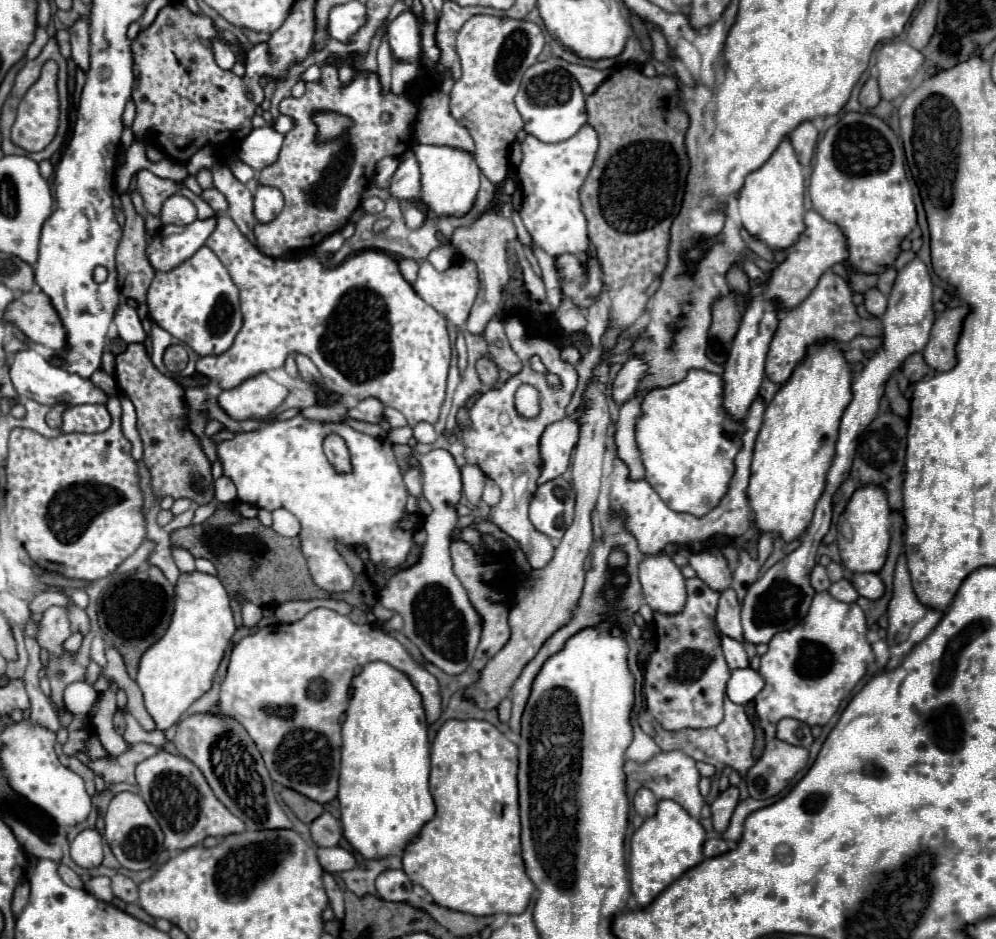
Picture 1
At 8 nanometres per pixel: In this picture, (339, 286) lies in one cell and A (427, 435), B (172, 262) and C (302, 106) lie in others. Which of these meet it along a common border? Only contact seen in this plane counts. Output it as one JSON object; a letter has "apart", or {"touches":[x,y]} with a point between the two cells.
{"A":{"touches":[427,422]},"B":{"touches":[212,230]},"C":{"touches":[268,255]}}

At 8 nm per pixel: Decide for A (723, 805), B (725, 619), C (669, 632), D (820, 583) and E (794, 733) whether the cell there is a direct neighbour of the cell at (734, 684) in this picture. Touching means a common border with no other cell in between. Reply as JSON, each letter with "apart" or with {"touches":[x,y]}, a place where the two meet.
{"A":"apart","B":"apart","C":{"touches":[726,684]},"D":"apart","E":"apart"}

